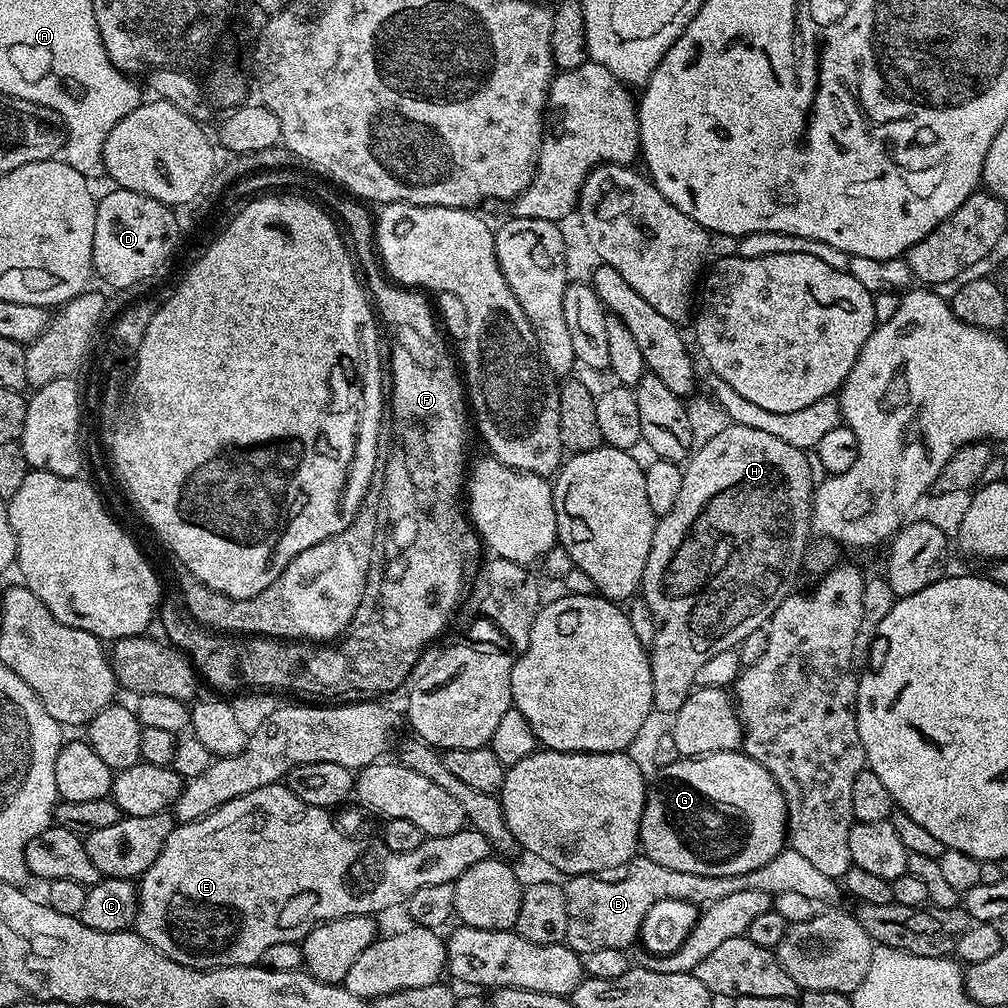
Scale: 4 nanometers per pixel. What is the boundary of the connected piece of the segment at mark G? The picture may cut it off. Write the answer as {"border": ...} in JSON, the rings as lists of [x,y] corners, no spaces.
{"border":[[[743,751],[719,752],[709,756],[693,756],[681,758],[672,764],[665,764],[659,769],[660,777],[651,781],[648,797],[644,803],[644,813],[640,823],[640,848],[643,855],[649,856],[658,866],[670,866],[670,870],[686,870],[686,874],[706,874],[707,876],[741,876],[750,874],[750,870],[758,870],[758,866],[766,866],[778,853],[784,851],[788,839],[788,811],[782,790],[778,782],[754,758],[745,756]]]}

